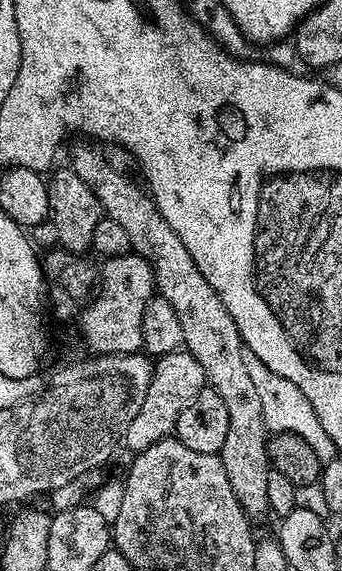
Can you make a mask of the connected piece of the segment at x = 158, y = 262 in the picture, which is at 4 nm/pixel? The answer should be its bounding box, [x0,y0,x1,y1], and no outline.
[67,140,271,516]

